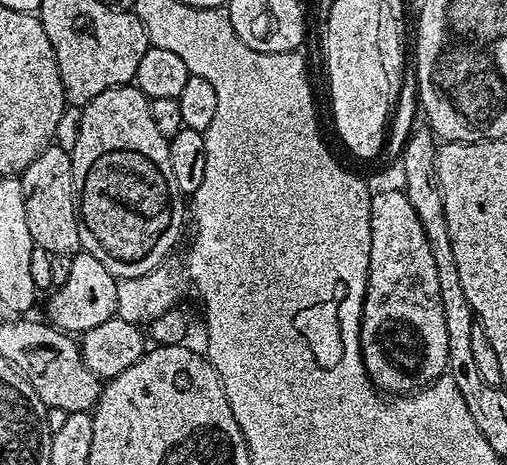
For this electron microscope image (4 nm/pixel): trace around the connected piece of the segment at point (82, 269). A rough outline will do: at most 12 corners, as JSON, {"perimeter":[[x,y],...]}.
{"perimeter":[[86,251],[48,300],[47,319],[83,334],[116,316],[117,277]]}

